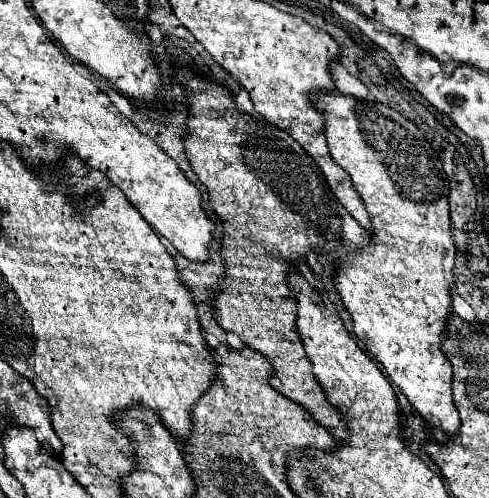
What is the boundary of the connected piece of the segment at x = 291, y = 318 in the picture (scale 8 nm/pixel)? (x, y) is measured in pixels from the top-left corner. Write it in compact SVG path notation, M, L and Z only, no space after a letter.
M176 67L172 77L184 89L192 89L192 97L188 99L188 131L184 137L186 157L198 179L206 185L210 209L218 215L224 227L220 257L226 271L222 273L218 291L212 297L214 319L222 329L236 333L246 345L260 351L272 363L270 385L278 393L308 409L308 413L336 439L346 439L348 429L344 429L346 423L342 413L338 413L326 401L324 393L320 393L320 385L312 375L312 365L300 345L300 337L296 333L296 299L286 285L290 265L296 265L296 261L306 257L314 247L324 247L326 243L342 239L342 225L336 211L338 201L334 193L330 193L330 187L314 159L286 131L278 127L272 129L268 123L256 121L234 103L232 93L226 87L210 83L193 70Z

